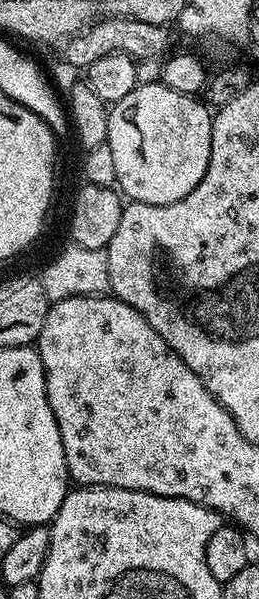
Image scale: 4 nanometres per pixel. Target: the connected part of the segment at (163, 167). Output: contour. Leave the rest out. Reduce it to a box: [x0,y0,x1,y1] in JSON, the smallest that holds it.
[107,92,212,205]

